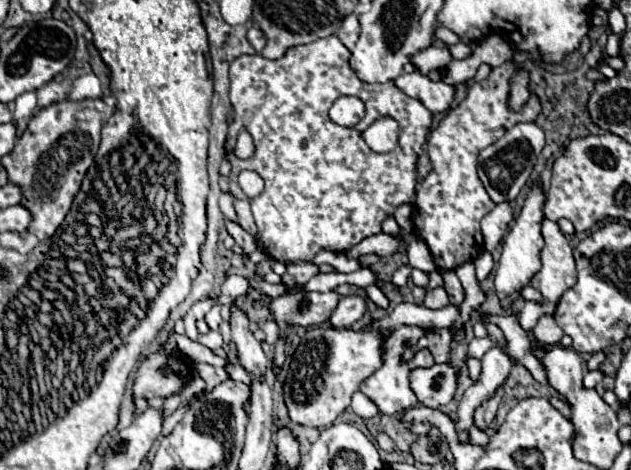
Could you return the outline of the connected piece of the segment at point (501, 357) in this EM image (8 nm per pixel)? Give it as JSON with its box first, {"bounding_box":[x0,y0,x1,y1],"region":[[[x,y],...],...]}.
{"bounding_box":[456,346,510,440],"region":[[[494,346],[490,348],[484,358],[482,358],[482,374],[480,380],[476,384],[472,384],[472,388],[466,390],[464,398],[460,400],[458,406],[458,420],[456,420],[456,428],[460,432],[460,440],[468,440],[468,428],[474,422],[474,410],[486,400],[490,398],[498,386],[504,384],[504,380],[508,378],[510,372],[510,358],[504,350],[504,346]]]}

